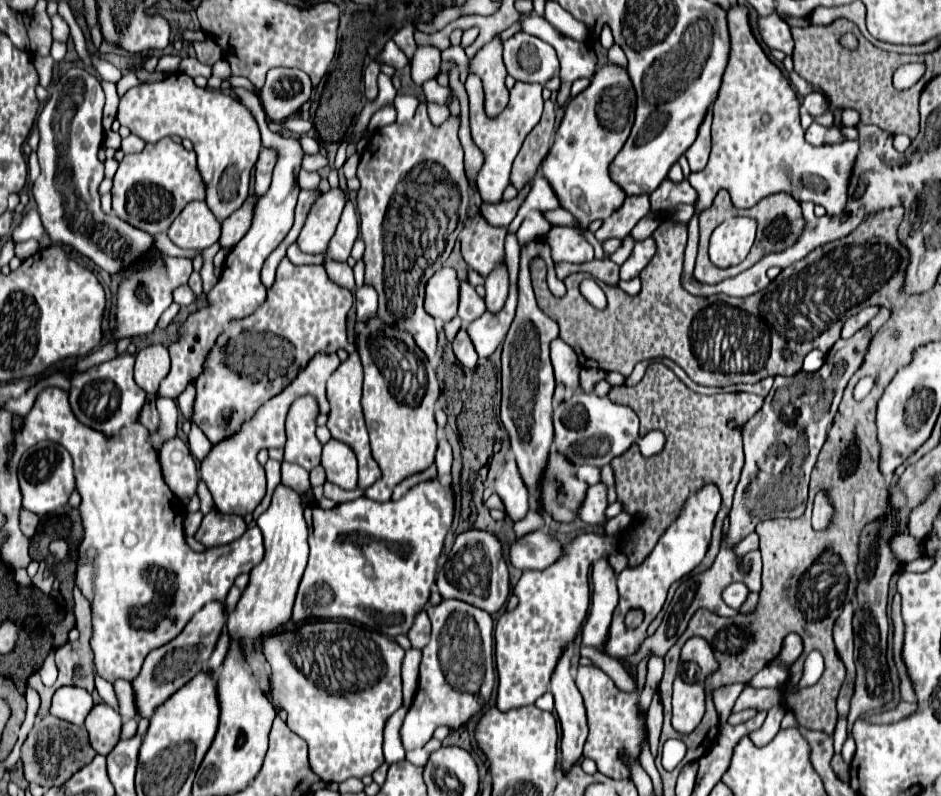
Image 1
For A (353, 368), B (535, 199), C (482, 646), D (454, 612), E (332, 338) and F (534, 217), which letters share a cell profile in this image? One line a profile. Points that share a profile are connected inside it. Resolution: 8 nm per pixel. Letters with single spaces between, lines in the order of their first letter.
A
B
C D
E
F

